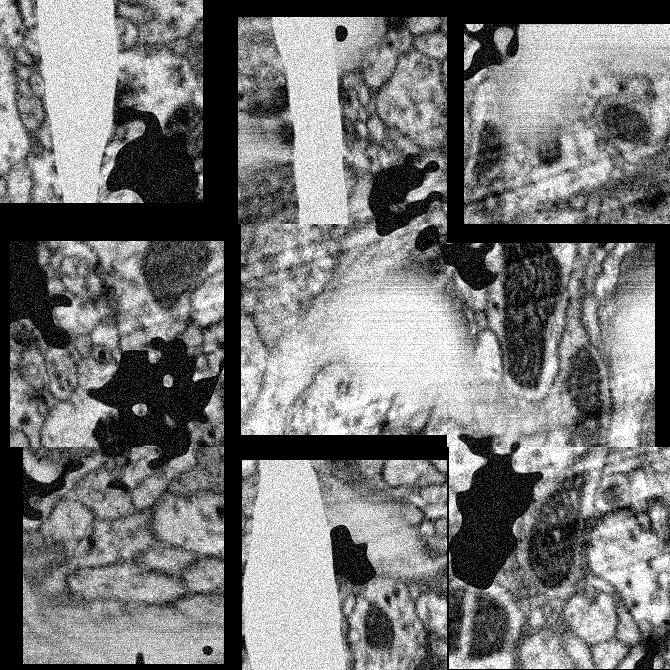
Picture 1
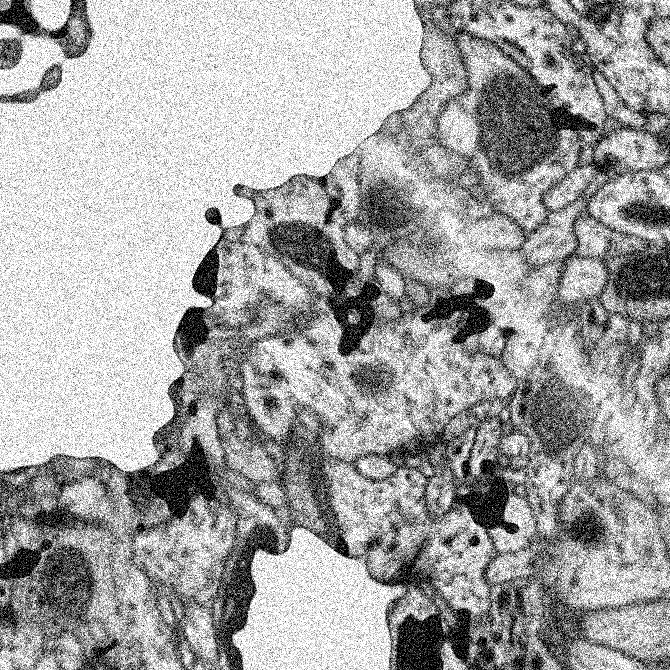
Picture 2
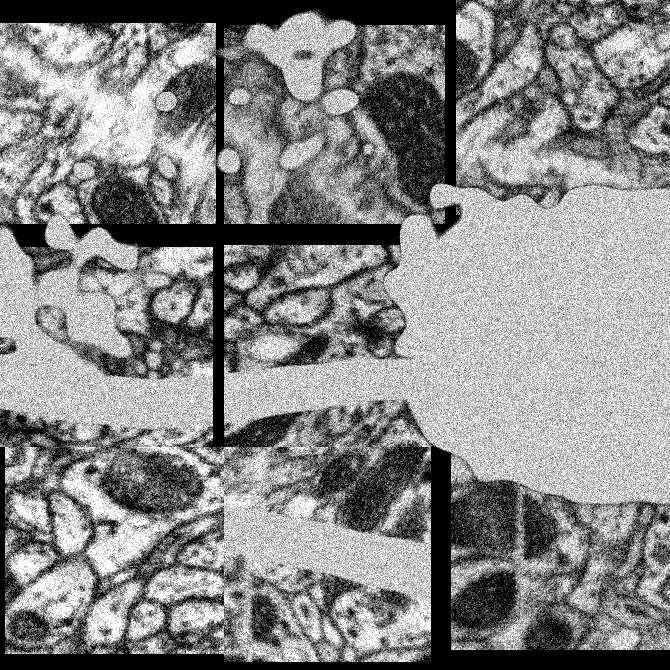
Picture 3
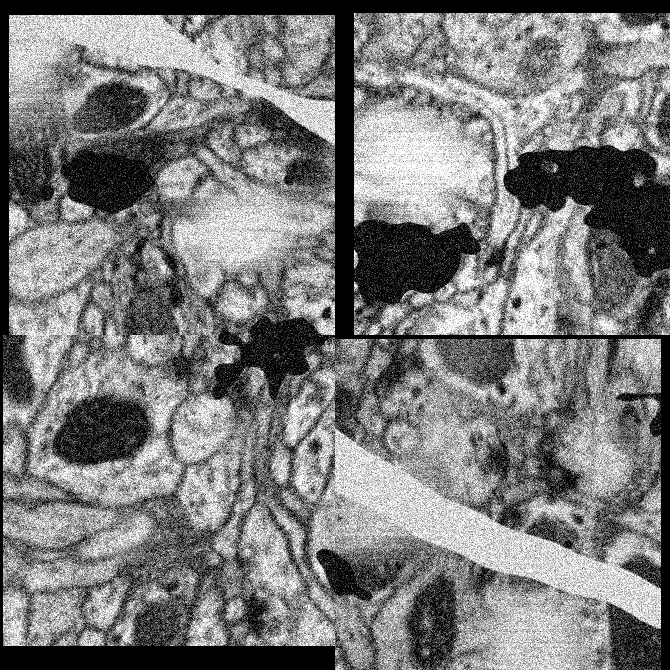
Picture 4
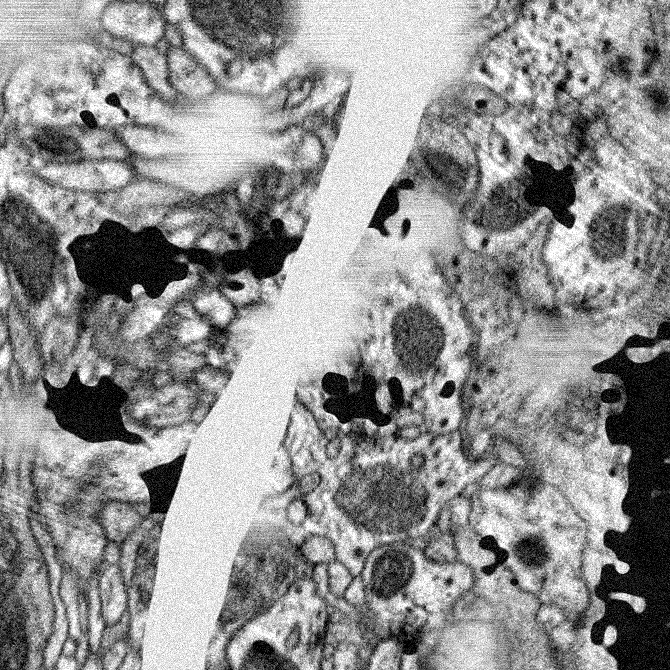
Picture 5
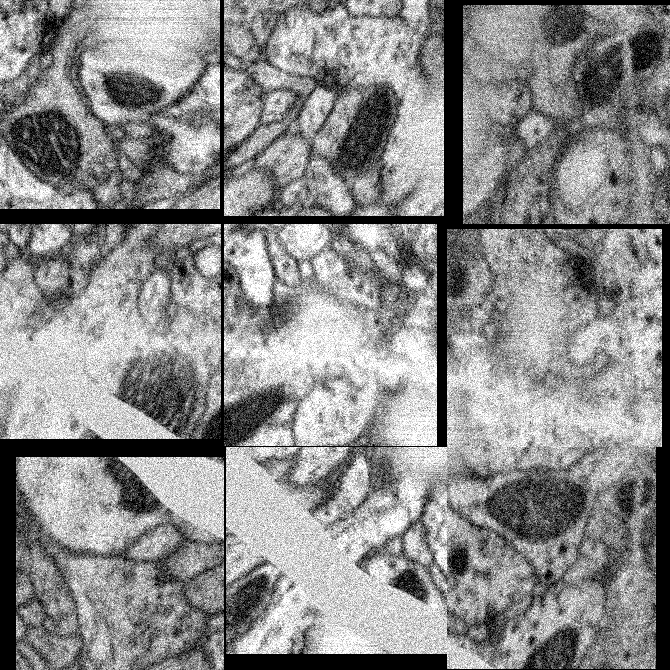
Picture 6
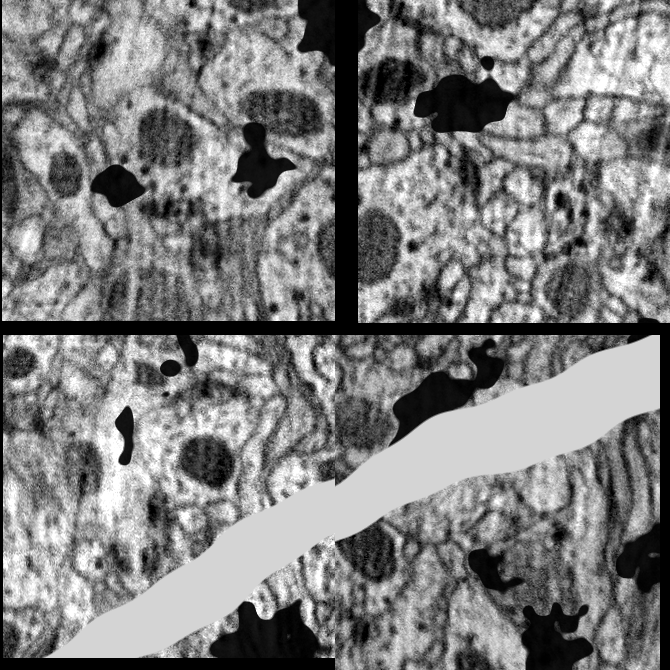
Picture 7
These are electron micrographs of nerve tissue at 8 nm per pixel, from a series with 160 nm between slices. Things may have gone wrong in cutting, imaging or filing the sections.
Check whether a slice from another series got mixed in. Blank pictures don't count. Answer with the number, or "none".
3

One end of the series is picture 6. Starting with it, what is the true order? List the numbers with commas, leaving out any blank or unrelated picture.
6, 4, 2, 7, 5, 1

